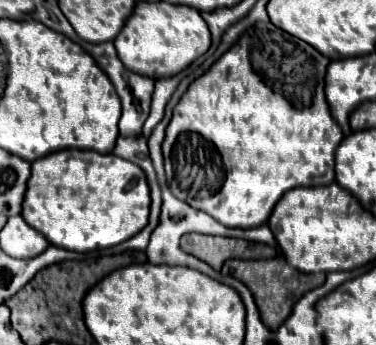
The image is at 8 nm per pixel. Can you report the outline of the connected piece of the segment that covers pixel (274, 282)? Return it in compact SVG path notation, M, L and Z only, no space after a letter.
M283 257L267 259L267 261L239 261L239 259L229 259L229 261L225 261L221 273L223 275L233 275L235 279L243 281L251 289L251 293L255 297L255 303L257 303L257 309L261 313L261 321L269 329L277 329L287 319L287 315L291 313L291 307L295 305L295 301L303 293L307 293L309 289L319 287L323 283L323 279L325 279L323 273L319 273L319 275L307 275L307 273L295 271Z

